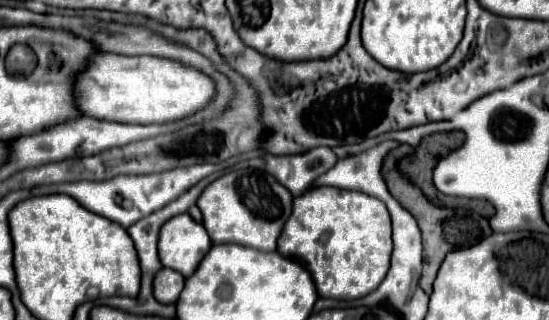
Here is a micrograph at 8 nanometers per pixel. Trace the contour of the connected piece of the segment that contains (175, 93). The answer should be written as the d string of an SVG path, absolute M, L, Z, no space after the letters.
M104 53L80 73L76 87L84 115L120 123L170 123L208 107L216 97L216 83L202 71L164 57L126 57Z

